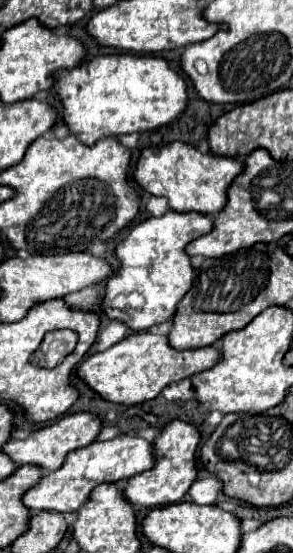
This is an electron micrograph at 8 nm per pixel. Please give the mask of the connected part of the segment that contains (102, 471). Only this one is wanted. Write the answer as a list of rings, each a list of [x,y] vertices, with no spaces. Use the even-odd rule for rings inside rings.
[[[119,434],[113,440],[93,442],[89,446],[83,446],[83,448],[69,452],[65,464],[59,470],[45,474],[37,486],[33,486],[29,492],[25,492],[23,502],[31,510],[73,512],[73,510],[79,510],[83,504],[89,502],[89,496],[95,490],[95,486],[99,486],[103,482],[127,480],[135,474],[151,470],[153,466],[155,466],[153,442],[149,442],[141,436]]]

